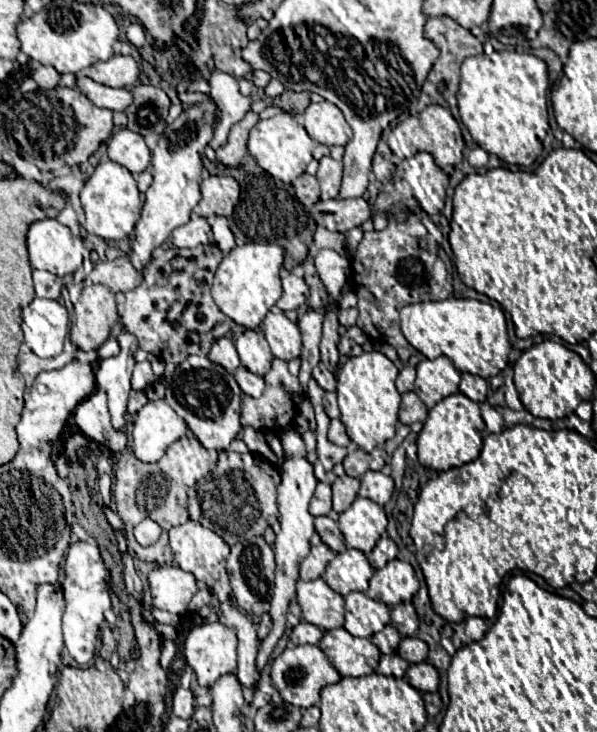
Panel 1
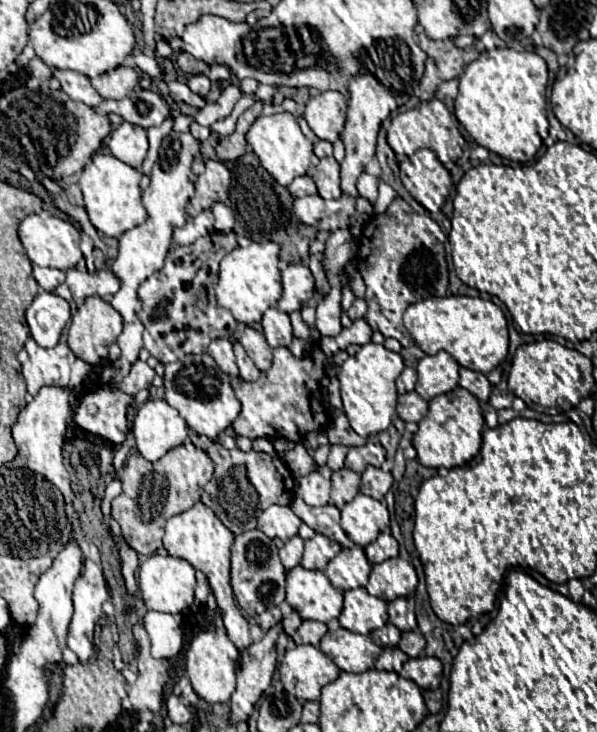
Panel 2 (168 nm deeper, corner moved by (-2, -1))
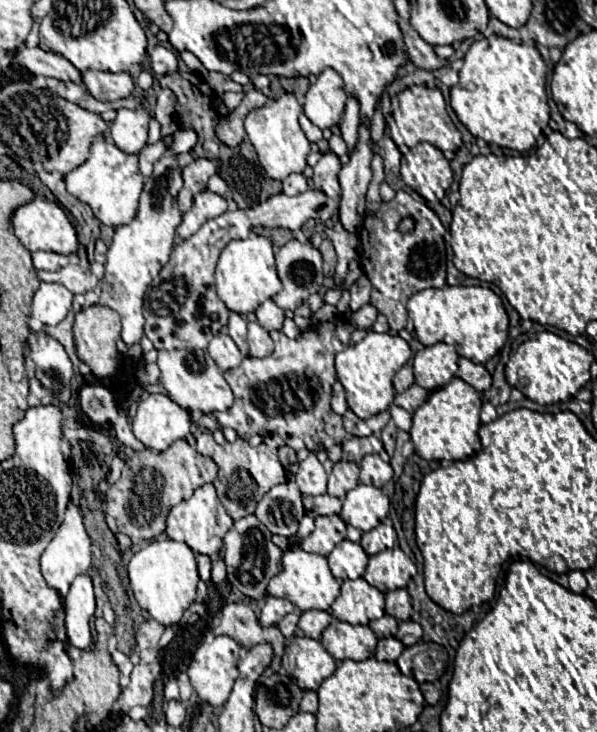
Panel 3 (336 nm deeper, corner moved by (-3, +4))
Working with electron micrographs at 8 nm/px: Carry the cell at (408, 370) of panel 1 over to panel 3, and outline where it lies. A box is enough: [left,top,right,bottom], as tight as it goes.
[393,364,413,392]

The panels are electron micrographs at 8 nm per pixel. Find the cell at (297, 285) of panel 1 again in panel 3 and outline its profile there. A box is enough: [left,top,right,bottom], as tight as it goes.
[273,240,323,310]

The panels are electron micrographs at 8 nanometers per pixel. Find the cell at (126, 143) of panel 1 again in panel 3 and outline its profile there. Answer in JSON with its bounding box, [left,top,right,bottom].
[111,108,151,154]

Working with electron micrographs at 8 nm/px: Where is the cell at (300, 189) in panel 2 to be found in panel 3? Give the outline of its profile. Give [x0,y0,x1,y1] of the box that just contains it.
[283,174,309,196]

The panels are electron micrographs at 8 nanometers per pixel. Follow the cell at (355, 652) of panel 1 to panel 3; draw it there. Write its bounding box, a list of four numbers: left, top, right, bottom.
[321,620,377,662]

